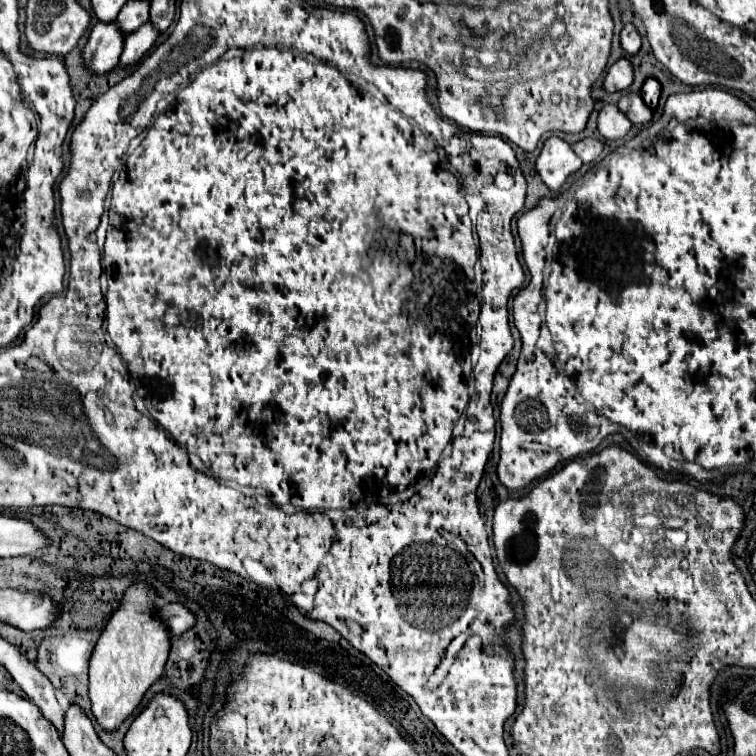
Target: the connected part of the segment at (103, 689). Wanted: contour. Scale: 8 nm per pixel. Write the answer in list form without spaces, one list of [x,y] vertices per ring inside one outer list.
[[[132,585],[120,609],[108,619],[92,653],[88,695],[92,715],[104,731],[116,731],[140,705],[150,685],[162,677],[170,651],[170,633],[164,623],[152,615],[156,599],[156,593],[150,591],[148,585]]]

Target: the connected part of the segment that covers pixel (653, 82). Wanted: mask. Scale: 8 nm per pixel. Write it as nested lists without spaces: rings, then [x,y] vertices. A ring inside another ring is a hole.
[[[650,77],[650,79],[644,83],[644,87],[642,87],[642,101],[644,101],[650,109],[656,109],[658,97],[660,97],[660,83],[658,83],[658,79]]]

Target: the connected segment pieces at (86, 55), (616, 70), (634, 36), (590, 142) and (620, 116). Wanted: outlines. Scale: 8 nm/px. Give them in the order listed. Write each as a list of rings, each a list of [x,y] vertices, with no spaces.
[[[96,23],[90,31],[88,43],[82,49],[82,63],[86,71],[92,75],[104,75],[112,71],[120,59],[122,47],[124,35],[118,31],[116,23]]]
[[[622,57],[620,61],[616,61],[608,69],[608,75],[606,75],[604,83],[602,83],[602,89],[606,93],[622,93],[622,91],[626,91],[632,85],[632,79],[634,79],[632,63]]]
[[[626,25],[620,33],[620,45],[626,51],[626,55],[636,55],[640,51],[640,35],[634,29],[634,25]]]
[[[582,139],[574,143],[572,149],[582,159],[582,163],[594,163],[602,153],[602,141],[600,139]]]
[[[604,105],[598,115],[598,131],[604,139],[618,141],[630,133],[632,125],[624,113],[618,111],[616,105]]]

